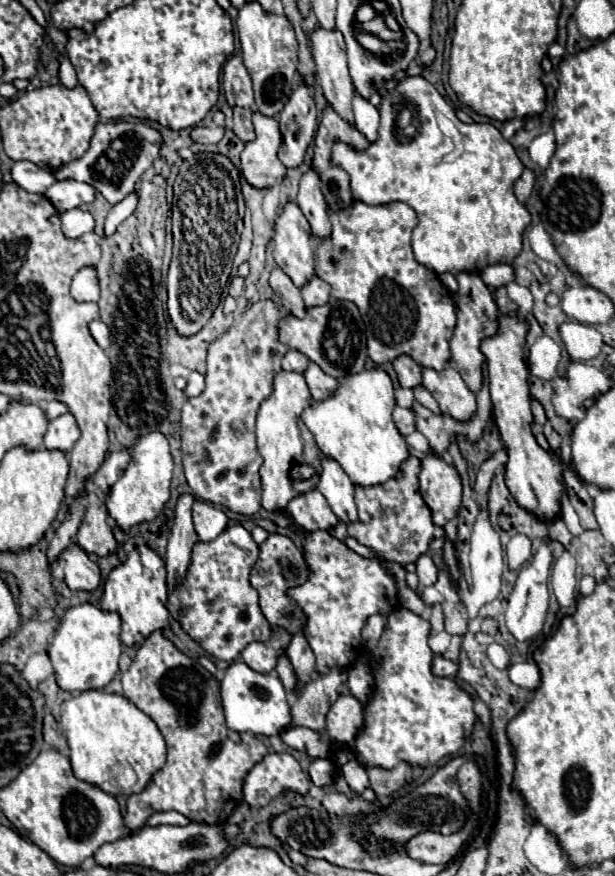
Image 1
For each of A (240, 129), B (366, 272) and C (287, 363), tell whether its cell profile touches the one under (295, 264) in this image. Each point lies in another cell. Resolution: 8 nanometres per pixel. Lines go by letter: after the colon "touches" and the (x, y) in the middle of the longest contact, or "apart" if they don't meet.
A: apart
B: touches (314, 257)
C: apart

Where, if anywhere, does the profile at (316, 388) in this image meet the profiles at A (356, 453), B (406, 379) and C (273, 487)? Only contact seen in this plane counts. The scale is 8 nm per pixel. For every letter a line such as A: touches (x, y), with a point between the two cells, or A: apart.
A: touches (328, 394)
B: apart
C: touches (307, 386)

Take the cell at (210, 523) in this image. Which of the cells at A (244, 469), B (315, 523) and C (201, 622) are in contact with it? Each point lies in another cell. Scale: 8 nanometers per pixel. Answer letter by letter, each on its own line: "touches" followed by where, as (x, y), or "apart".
A: touches (209, 502)
B: apart
C: touches (215, 537)

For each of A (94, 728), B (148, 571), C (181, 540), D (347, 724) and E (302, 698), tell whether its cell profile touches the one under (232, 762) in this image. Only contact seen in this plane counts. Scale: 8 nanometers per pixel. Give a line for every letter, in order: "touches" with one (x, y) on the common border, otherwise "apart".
A: touches (162, 737)
B: touches (148, 636)
C: apart
D: apart
E: apart

